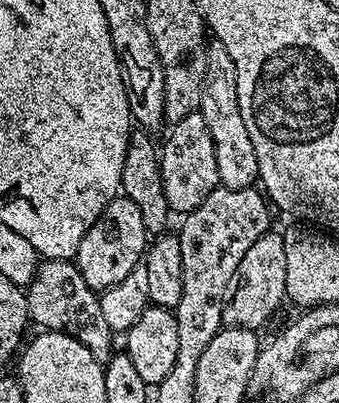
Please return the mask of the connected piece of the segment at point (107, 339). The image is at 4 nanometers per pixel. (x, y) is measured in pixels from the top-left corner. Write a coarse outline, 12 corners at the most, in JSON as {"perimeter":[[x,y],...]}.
{"perimeter":[[45,260],[26,291],[29,320],[113,354],[99,294],[75,262]]}

